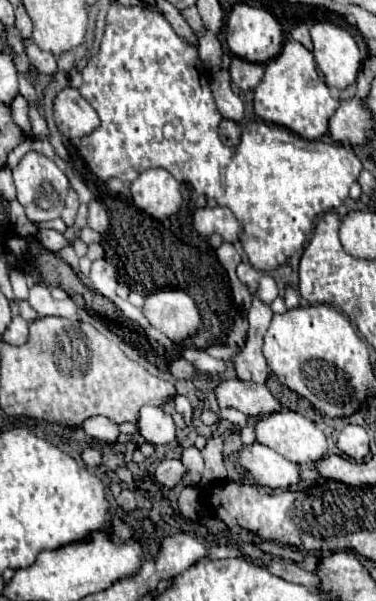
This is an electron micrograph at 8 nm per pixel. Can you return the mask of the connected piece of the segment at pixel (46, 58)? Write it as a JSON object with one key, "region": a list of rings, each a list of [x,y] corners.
{"region":[[[26,40],[26,48],[28,48],[28,58],[34,62],[38,72],[42,72],[50,78],[58,72],[58,64],[56,64],[56,58],[52,54],[38,50],[38,46],[34,46],[34,42],[28,42],[28,40]]]}

